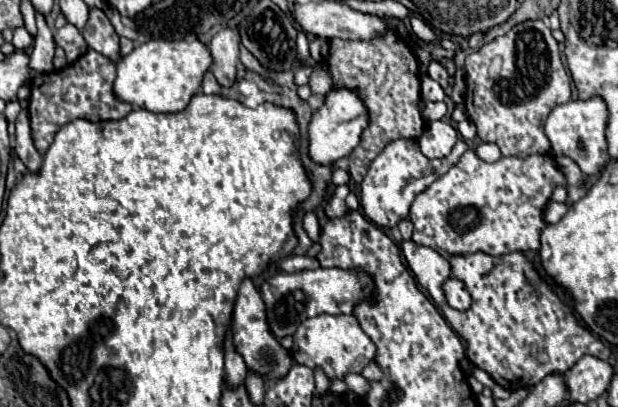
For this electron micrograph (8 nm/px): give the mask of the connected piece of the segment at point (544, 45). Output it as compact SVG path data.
M525 20L513 26L507 34L481 46L477 52L471 52L465 58L465 82L467 82L467 92L465 92L467 116L477 126L477 136L483 142L497 144L501 156L527 158L531 154L549 152L551 144L543 132L543 126L549 112L557 104L569 100L567 88L571 88L571 80L563 68L559 44L551 36L551 30L543 20Z

